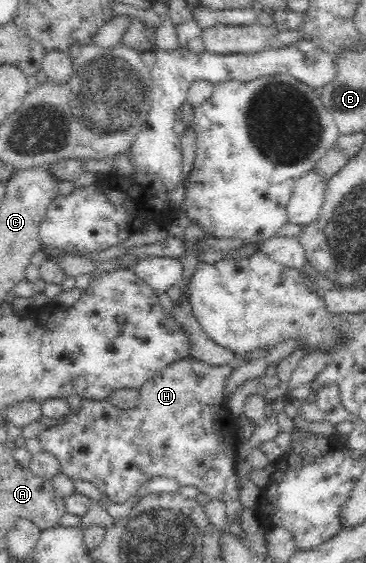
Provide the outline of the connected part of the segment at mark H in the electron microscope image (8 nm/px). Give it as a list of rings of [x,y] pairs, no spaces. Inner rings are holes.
[[[194,358],[178,360],[158,372],[139,389],[139,403],[136,408],[123,411],[108,400],[83,400],[78,413],[68,414],[60,420],[60,426],[46,428],[38,438],[44,450],[58,458],[60,472],[72,481],[92,482],[103,494],[106,502],[124,504],[148,480],[167,476],[176,479],[180,486],[196,486],[210,499],[217,498],[226,503],[229,522],[238,521],[244,506],[238,500],[234,471],[238,468],[237,450],[240,445],[235,417],[227,408],[224,394],[226,378],[233,368],[230,365],[214,366]]]

